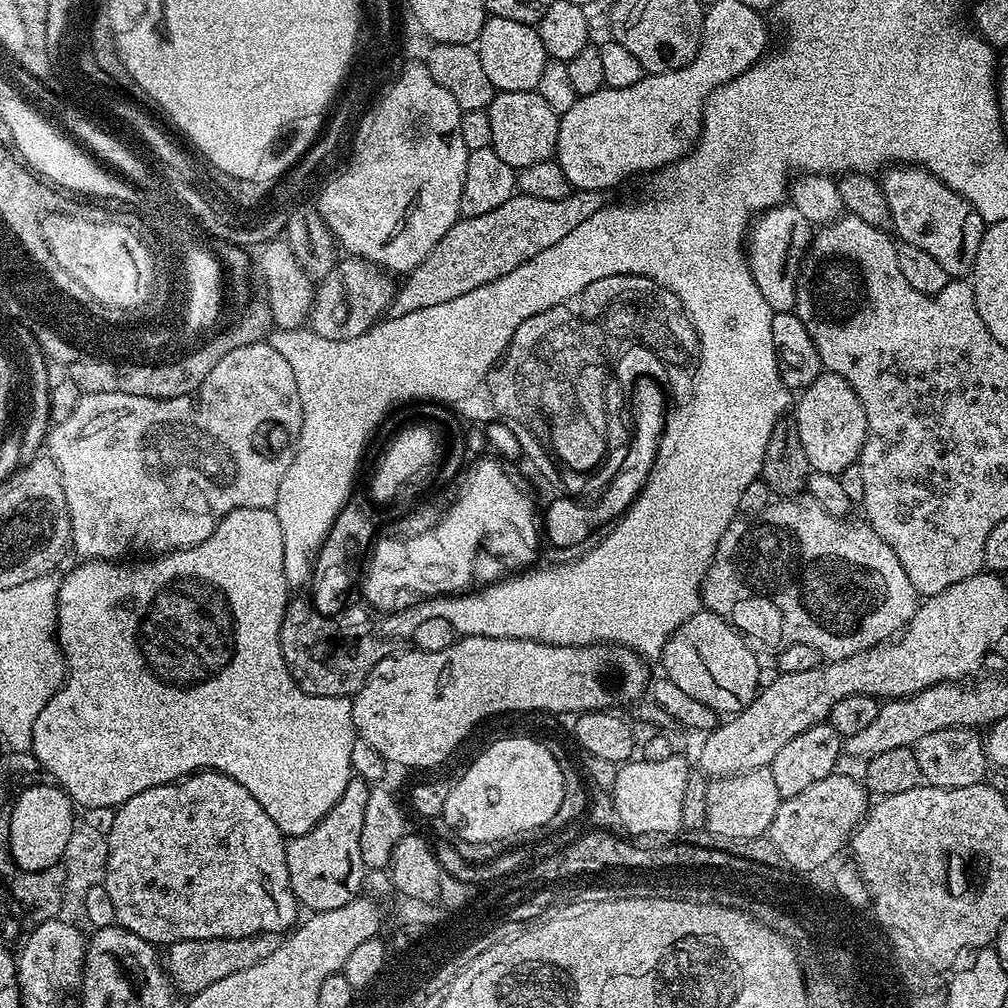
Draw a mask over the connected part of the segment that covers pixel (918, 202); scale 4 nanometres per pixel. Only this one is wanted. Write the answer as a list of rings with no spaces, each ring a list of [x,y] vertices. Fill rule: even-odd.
[[[892,166],[885,172],[888,173],[882,179],[882,187],[886,206],[890,206],[895,235],[903,243],[926,250],[926,254],[931,254],[941,264],[942,270],[946,270],[949,278],[967,277],[978,258],[978,246],[986,227],[978,210],[970,206],[965,196],[950,190],[950,186],[946,186],[926,168]]]

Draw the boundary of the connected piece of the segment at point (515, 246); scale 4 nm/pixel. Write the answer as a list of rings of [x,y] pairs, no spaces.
[[[574,190],[566,198],[530,198],[529,196],[515,195],[502,206],[490,210],[490,214],[478,214],[477,216],[466,216],[457,220],[446,234],[442,234],[442,242],[422,258],[418,266],[414,266],[412,272],[399,281],[396,295],[392,297],[391,315],[401,316],[410,314],[414,310],[426,310],[426,306],[438,306],[438,302],[450,302],[450,298],[462,298],[462,294],[470,294],[470,290],[478,290],[478,286],[486,286],[486,282],[494,282],[510,270],[518,270],[522,262],[530,262],[542,250],[554,246],[554,242],[562,242],[570,230],[582,226],[586,218],[598,214],[598,210],[606,207],[604,192],[594,190]]]

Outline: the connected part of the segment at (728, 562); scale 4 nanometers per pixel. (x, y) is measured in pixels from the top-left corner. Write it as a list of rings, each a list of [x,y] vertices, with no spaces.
[[[807,494],[777,499],[769,504],[766,510],[762,510],[762,514],[733,520],[726,534],[722,534],[718,542],[718,550],[704,576],[703,607],[721,616],[753,645],[765,644],[766,647],[772,648],[771,650],[779,650],[791,644],[805,644],[814,646],[814,650],[818,650],[825,661],[850,658],[862,650],[870,650],[874,646],[891,641],[907,628],[910,618],[916,613],[918,607],[916,591],[914,586],[910,586],[910,578],[906,578],[906,570],[902,570],[902,564],[898,562],[898,556],[894,554],[894,550],[872,529],[872,525],[867,522],[847,524],[848,522],[847,519],[839,516],[826,514],[826,510],[822,510],[822,506],[818,506],[818,502],[814,502]]]

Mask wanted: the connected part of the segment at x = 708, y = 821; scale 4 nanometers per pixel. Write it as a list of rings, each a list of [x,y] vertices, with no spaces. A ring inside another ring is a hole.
[[[771,767],[709,779],[704,828],[713,837],[758,838],[774,822],[781,799]]]

